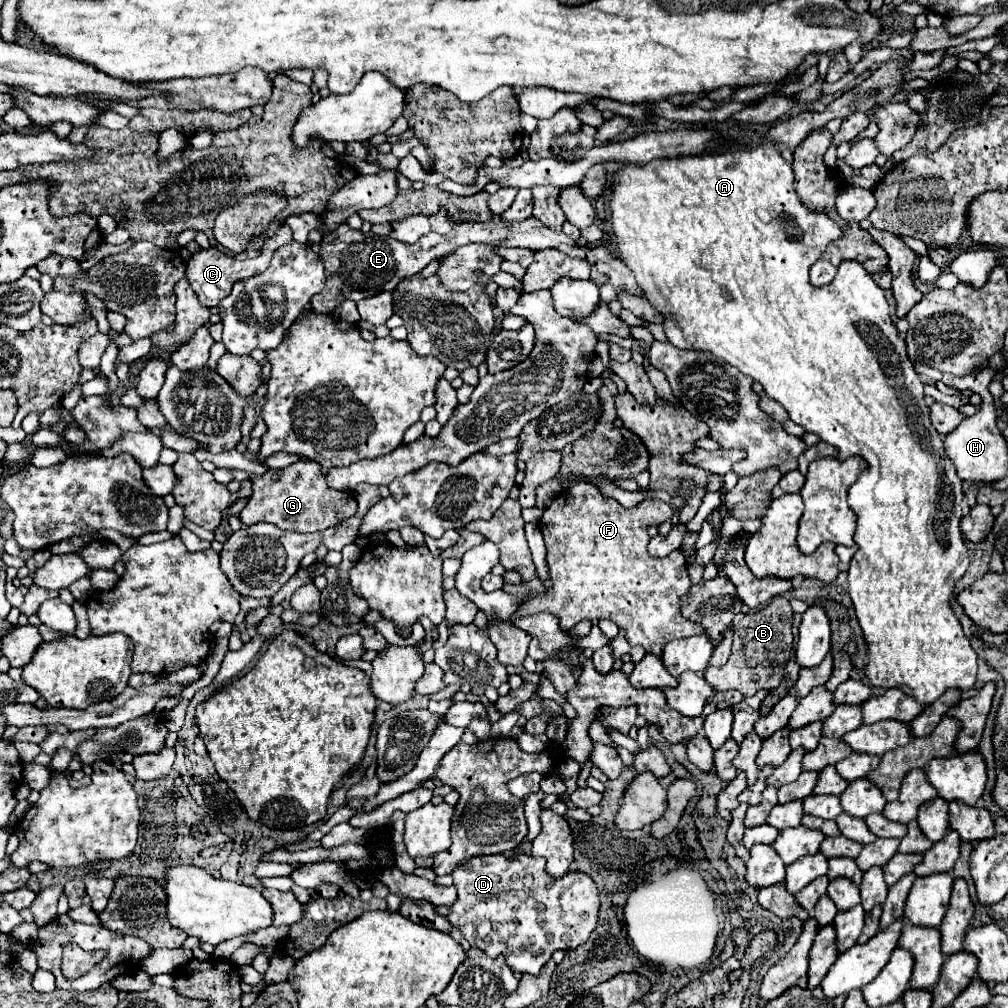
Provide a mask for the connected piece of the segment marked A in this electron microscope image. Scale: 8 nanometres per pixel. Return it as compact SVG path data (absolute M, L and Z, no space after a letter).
M761 144L753 148L735 150L731 154L703 154L703 156L683 156L683 158L655 158L647 164L623 164L619 172L613 174L613 182L609 186L609 210L611 210L611 222L617 242L617 252L623 264L635 272L639 288L645 292L645 298L665 314L665 334L669 342L683 350L699 350L699 352L711 352L717 358L723 358L727 364L739 368L739 372L747 374L755 382L759 382L765 390L765 394L779 402L789 418L803 426L807 432L813 432L821 436L823 442L833 444L839 450L837 458L849 458L849 456L863 456L867 462L867 468L859 474L857 482L849 488L849 506L857 514L857 534L855 542L859 550L851 558L849 564L849 596L855 606L855 616L859 620L859 626L863 628L865 642L869 648L869 662L865 666L865 674L869 676L873 686L881 688L905 688L913 690L911 694L915 700L923 704L935 702L947 688L961 688L969 690L975 684L977 674L977 654L971 648L969 640L963 634L963 628L951 610L951 596L955 592L955 582L967 572L969 568L969 550L965 546L965 540L961 540L961 500L963 500L963 480L957 476L957 470L947 458L945 442L941 434L931 424L931 410L925 404L923 394L923 382L919 374L915 372L913 362L909 360L905 352L905 340L899 338L897 326L891 320L889 304L883 296L883 290L875 284L875 280L865 272L865 268L859 262L843 262L839 266L837 276L831 284L823 288L815 288L809 282L809 268L819 258L819 252L825 250L825 246L833 240L837 240L843 232L841 228L825 214L825 212L811 212L803 208L801 200L797 198L793 187L793 168L783 160L775 144Z

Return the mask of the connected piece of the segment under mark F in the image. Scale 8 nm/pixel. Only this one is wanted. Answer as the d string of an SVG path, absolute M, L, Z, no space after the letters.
M577 482L561 492L541 516L553 586L525 600L515 616L549 612L559 618L565 630L571 630L581 620L607 618L625 630L631 646L641 644L653 654L661 654L671 640L703 634L701 624L681 614L679 600L691 588L681 550L665 558L647 554L647 526L671 520L671 516L673 510L663 500L645 498L637 506L625 508L613 498L603 498L591 482Z

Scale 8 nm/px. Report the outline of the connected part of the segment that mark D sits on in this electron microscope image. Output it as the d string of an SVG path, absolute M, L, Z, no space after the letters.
M503 854L499 856L477 856L467 860L463 868L453 872L457 900L449 914L449 922L461 930L465 940L481 948L489 956L503 954L509 968L519 974L537 974L541 966L551 958L555 950L573 950L587 942L589 934L597 926L599 912L599 892L591 876L585 872L567 872L561 878L553 878L545 870L547 860L521 854L517 860L507 860Z

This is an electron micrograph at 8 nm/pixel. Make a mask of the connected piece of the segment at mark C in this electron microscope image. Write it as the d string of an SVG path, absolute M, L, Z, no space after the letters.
M281 226L279 232L267 240L265 248L261 250L261 254L257 258L247 258L247 260L237 260L235 256L231 254L225 254L225 252L219 252L215 248L209 248L209 250L201 250L197 254L193 254L193 258L187 262L187 280L193 288L193 292L197 294L199 302L207 308L213 308L213 306L219 306L219 302L223 300L223 296L227 296L227 292L231 292L233 284L237 280L243 280L243 278L251 278L259 272L263 272L267 268L267 264L271 262L271 256L275 254L275 250L283 244L291 242L291 228L289 226Z

